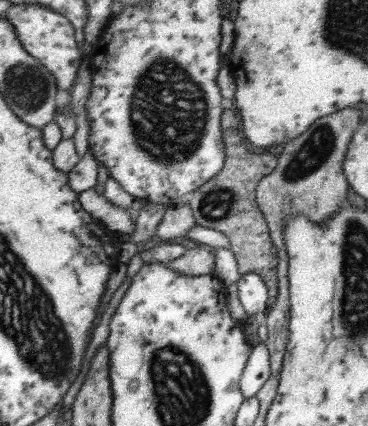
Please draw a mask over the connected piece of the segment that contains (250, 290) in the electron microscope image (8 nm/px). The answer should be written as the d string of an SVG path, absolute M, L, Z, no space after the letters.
M242 275L238 283L239 299L249 317L263 317L269 311L270 296L267 284L261 275Z

